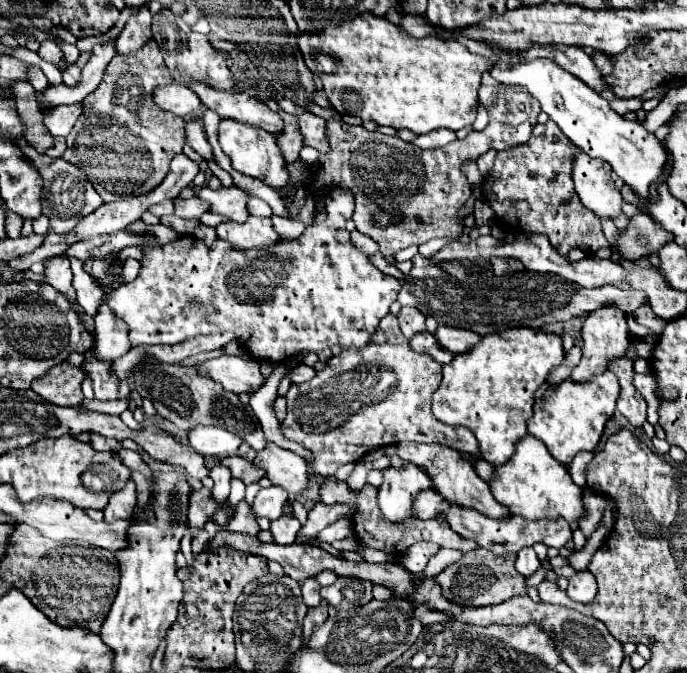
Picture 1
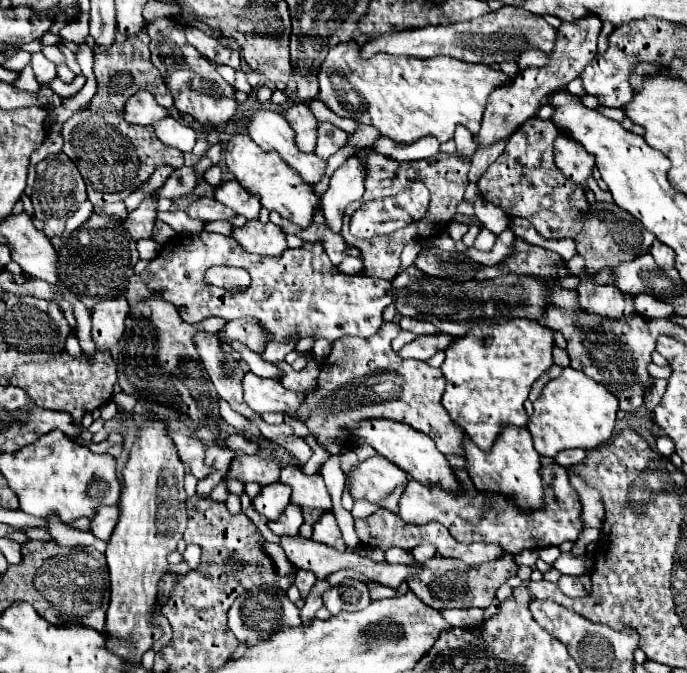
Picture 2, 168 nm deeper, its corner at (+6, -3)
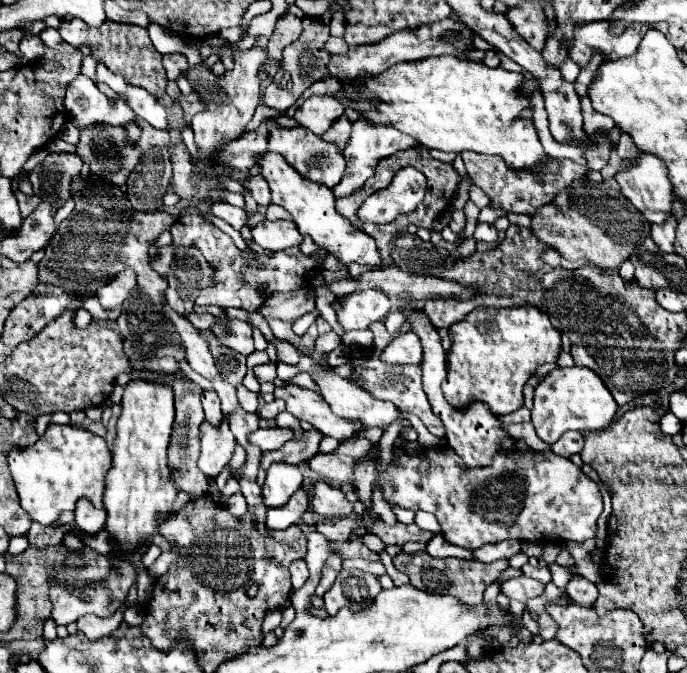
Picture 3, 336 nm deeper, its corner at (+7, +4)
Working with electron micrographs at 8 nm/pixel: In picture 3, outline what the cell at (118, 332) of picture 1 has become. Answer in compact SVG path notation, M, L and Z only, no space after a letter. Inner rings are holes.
M121 271L111 283L107 283L97 291L97 297L103 309L115 309L115 307L121 307L121 303L129 297L133 287L135 287L135 273Z

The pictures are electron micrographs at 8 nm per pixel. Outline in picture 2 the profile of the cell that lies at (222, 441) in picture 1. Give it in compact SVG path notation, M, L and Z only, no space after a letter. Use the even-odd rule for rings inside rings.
M232 434L224 440L224 446L230 448L232 452L244 452L244 454L258 454L260 446L248 438L244 438L242 434Z

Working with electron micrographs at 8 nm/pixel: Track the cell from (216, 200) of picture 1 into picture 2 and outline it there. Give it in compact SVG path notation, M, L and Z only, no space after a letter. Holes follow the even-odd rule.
M230 180L224 182L216 188L214 198L218 202L222 202L224 206L232 208L236 214L246 216L248 220L256 220L260 214L260 198L256 198L254 194L250 194L248 190L244 190L244 186L240 186L240 182Z

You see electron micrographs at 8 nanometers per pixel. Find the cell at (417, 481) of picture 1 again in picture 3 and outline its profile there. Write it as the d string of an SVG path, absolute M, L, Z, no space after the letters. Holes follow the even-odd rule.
M347 439L333 453L325 453L325 455L317 453L307 463L325 481L333 481L339 485L343 483L353 485L353 473L357 461L365 459L373 449L375 445L367 439Z

